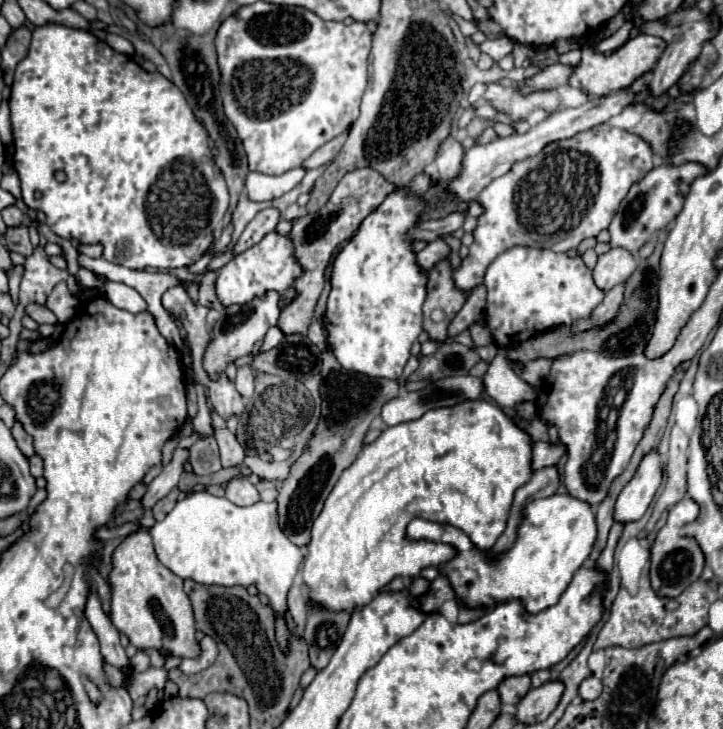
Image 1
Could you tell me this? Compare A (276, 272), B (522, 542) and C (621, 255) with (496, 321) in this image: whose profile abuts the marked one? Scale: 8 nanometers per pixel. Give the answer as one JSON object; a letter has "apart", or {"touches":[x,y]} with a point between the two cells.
{"A":"apart","B":"apart","C":{"touches":[595,282]}}

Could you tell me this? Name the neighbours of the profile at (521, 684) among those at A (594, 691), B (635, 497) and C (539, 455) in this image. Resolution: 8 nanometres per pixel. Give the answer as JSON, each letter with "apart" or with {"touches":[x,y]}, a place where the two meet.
{"A":"apart","B":"apart","C":"apart"}

